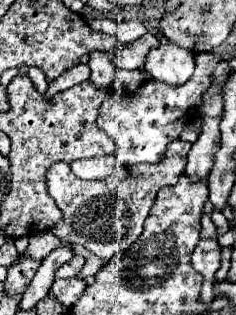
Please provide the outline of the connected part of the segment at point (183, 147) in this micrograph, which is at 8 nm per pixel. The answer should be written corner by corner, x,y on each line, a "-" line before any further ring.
175,139
167,147
163,161
159,161
157,165
117,165
105,181
77,179
67,163
51,165
51,169
47,171
47,189
57,207
63,211
63,221
59,221
55,229
51,229
51,233
57,235
63,243
83,245
103,261
109,261
115,253
129,249
143,231
143,223
157,197
157,191
165,185
175,185
179,175
185,171
189,149
191,143

